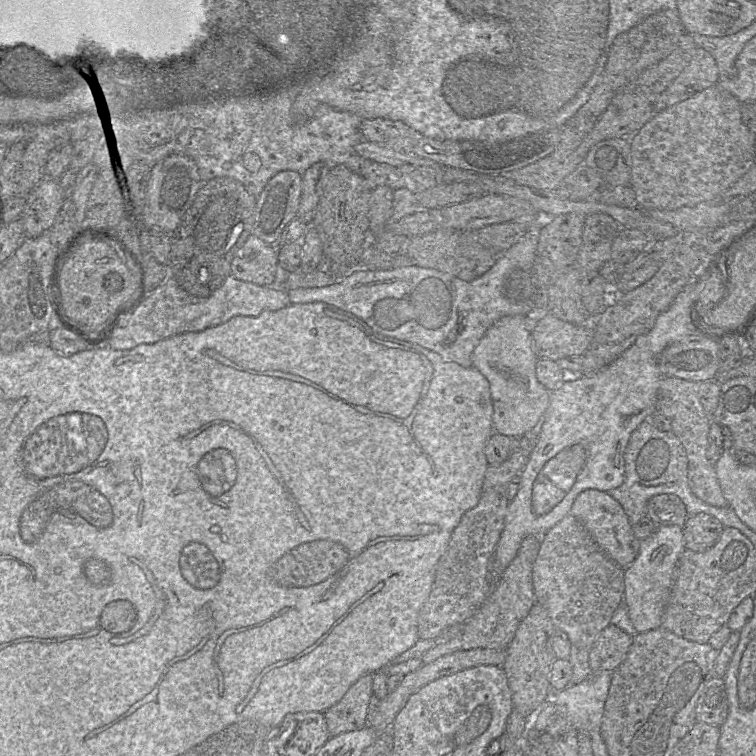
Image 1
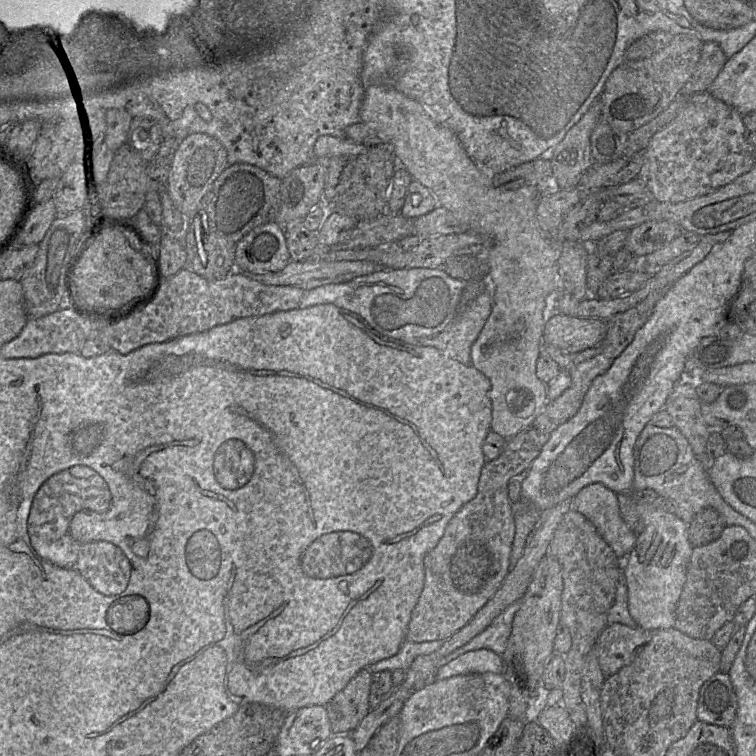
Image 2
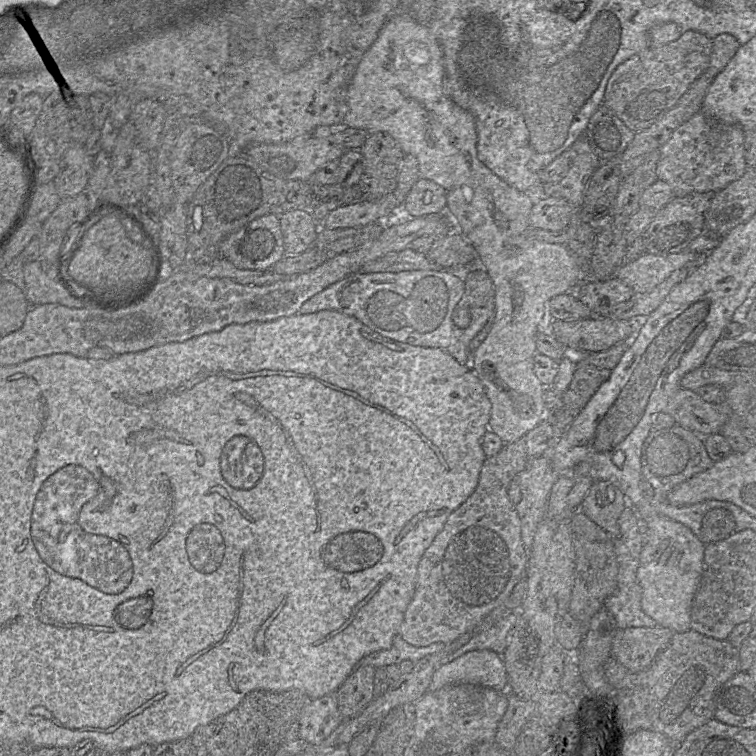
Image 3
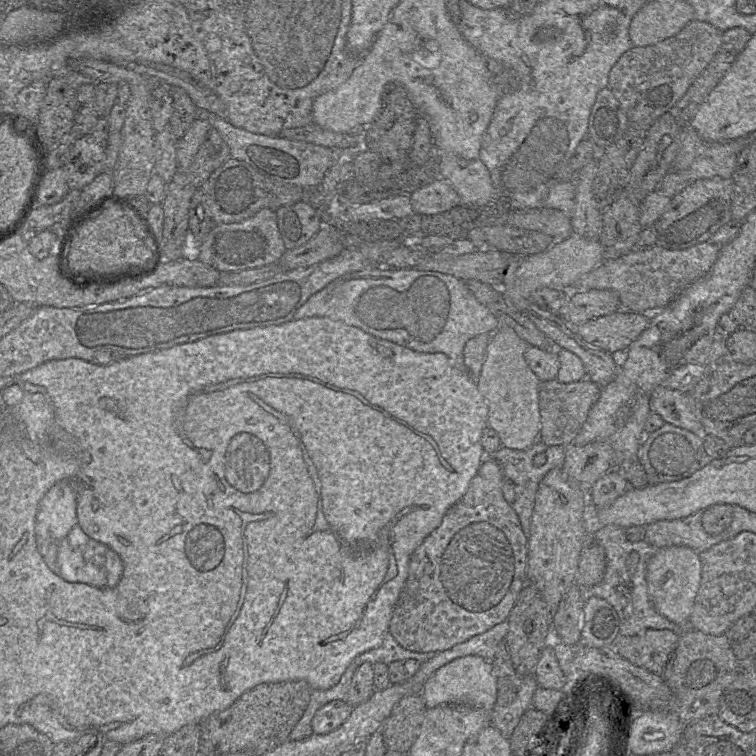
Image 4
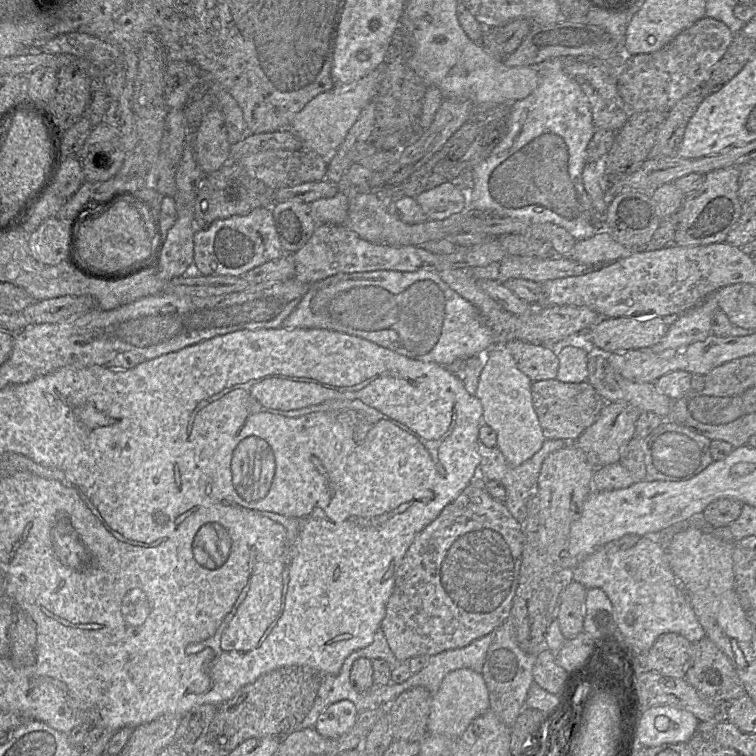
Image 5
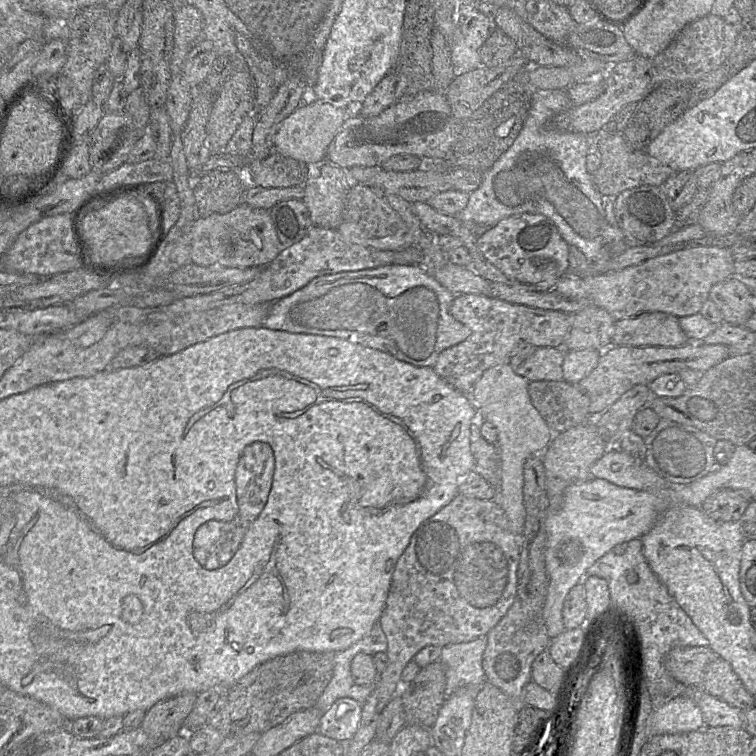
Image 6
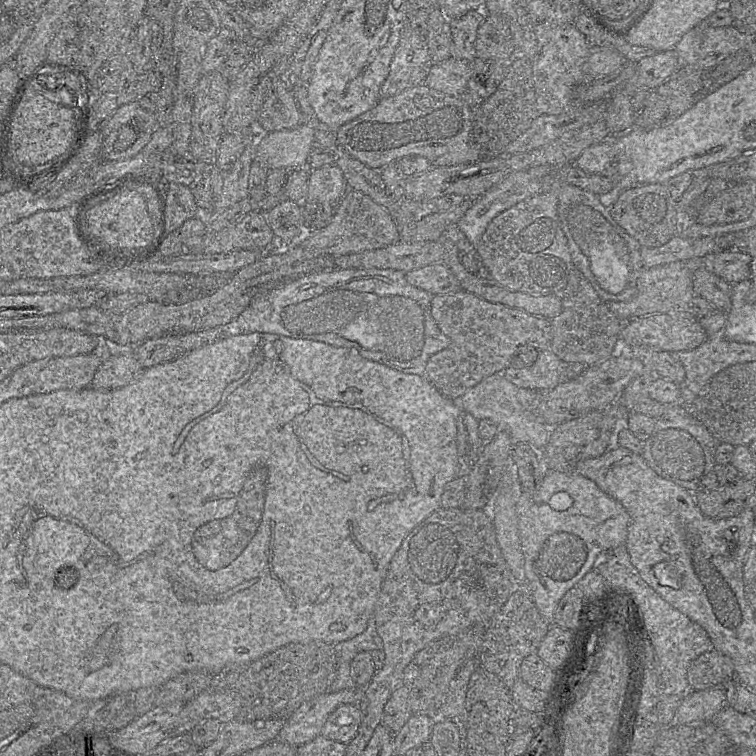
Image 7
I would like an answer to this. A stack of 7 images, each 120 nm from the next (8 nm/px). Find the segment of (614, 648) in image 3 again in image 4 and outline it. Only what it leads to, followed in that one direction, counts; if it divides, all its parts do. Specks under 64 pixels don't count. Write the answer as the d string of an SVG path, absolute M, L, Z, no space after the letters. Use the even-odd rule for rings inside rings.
M648 629L634 636L618 633L612 647L630 663L662 675L679 641L679 635L668 629Z

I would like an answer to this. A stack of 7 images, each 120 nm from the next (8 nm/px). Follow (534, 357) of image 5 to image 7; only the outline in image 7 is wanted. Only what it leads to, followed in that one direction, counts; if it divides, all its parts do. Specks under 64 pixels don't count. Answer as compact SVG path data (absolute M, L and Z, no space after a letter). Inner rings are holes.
M550 349L538 351L535 362L528 367L515 369L507 367L503 376L518 388L550 391L559 382L560 359Z

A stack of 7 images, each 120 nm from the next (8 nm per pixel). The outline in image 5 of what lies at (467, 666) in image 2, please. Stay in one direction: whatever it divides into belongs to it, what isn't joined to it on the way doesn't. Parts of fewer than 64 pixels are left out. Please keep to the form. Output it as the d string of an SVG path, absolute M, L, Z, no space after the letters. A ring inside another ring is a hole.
M468 668L449 672L433 695L428 718L428 733L458 739L467 726L489 709L489 696L485 681L479 672Z

